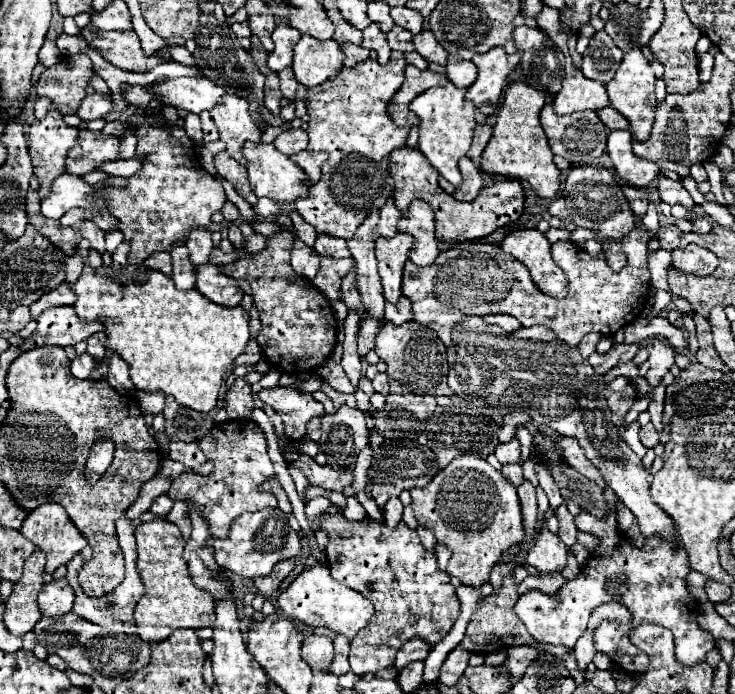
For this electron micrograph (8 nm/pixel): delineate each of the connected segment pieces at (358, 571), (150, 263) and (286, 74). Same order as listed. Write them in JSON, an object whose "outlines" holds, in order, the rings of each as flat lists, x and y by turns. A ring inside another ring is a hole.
{"outlines":[[[338,508,328,510,326,518,322,520,322,528,328,528,330,534,330,542,326,546,326,560,332,576,348,588,366,596,376,608,376,614,372,616,368,628,360,630,350,642,350,668,354,674,376,674,380,668,392,666,400,646,414,636,420,636,428,640,430,646,434,646,448,634,448,630,460,616,460,600,456,596,456,588,450,584,450,576,438,568,436,554,424,550,414,530,410,530,404,522,400,522,396,530,390,530,384,522,378,524,370,518,350,522,340,514]],[[154,252,154,254,150,254,144,260,144,266,146,268,152,268,152,270,160,270,166,276,172,274,172,260,170,260,170,254,168,252]],[[284,68,280,74,280,88,282,88,282,96,284,98,288,98,288,100,294,100,294,96,296,96,296,90,298,90,298,80,296,80,296,76,294,76,294,72,292,72,292,68]]]}

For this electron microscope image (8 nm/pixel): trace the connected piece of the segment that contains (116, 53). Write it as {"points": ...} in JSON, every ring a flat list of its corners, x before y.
{"points":[[82,28,80,32,90,42,90,46,100,48,100,54,122,70,148,72,166,62,158,52,154,52,152,56,146,56,142,52,140,38,136,36,136,32,102,32,100,30,102,36,92,36,88,28]]}

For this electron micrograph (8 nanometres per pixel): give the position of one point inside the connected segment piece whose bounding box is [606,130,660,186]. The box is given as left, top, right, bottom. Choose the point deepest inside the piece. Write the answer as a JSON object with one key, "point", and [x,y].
{"point":[636,171]}

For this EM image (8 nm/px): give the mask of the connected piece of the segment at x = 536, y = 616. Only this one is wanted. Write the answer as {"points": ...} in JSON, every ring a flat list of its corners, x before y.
{"points":[[606,488,604,498,608,502,608,516,598,518,586,510,574,516,578,530,598,538,598,546,582,568,580,576,576,576,576,580,568,580,556,594,544,594,540,590,524,592,514,606,516,616,526,624,536,642,574,648,576,640,588,628,588,616,594,608,606,602,622,602,632,614,630,624,602,622,598,628,594,628,596,650,606,652,618,668,626,670,628,674,644,674,650,666,650,658,630,642,630,630,634,630,638,624,660,624,672,630,676,658,682,666,692,666,706,660,708,652,716,648,716,640,710,632,702,630,696,620,700,614,700,604,686,590,686,574,690,572,690,564,684,548,680,546,676,550,672,544,656,540,656,536,646,540,642,548,632,546,630,540,624,540,622,532,618,530,618,496,612,492,612,488]]}

